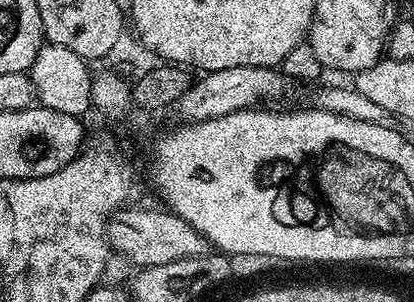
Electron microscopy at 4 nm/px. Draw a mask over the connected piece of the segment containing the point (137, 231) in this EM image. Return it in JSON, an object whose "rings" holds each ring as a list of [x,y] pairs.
{"rings":[[[122,207],[116,210],[115,216],[107,226],[110,250],[121,253],[133,267],[158,265],[159,263],[175,263],[175,259],[191,259],[204,257],[207,242],[191,223],[187,223],[179,215],[168,208],[161,209],[129,209]]]}

